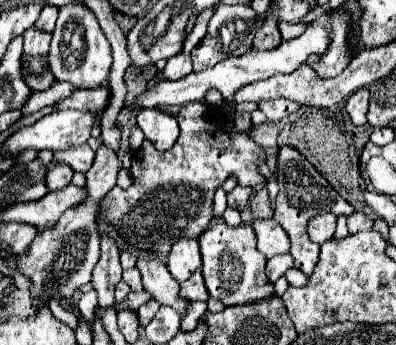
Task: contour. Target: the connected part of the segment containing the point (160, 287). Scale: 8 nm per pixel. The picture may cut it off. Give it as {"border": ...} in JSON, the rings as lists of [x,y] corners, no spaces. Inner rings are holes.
{"border":[[[140,256],[136,260],[136,268],[142,274],[142,286],[146,292],[152,294],[154,300],[158,300],[164,306],[172,306],[174,310],[180,310],[180,314],[184,316],[186,312],[186,304],[188,300],[178,298],[178,290],[180,284],[172,278],[172,274],[166,268],[166,262],[160,258],[148,258],[148,256]]]}

